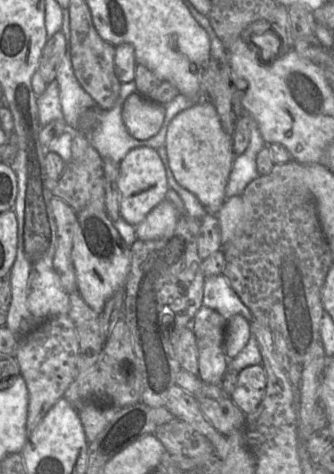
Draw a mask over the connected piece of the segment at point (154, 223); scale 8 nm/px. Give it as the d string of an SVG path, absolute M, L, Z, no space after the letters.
M163 200L135 226L136 237L142 241L149 241L167 236L174 231L180 217L181 212L176 206L168 200Z

